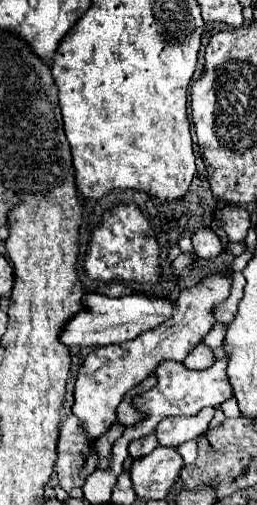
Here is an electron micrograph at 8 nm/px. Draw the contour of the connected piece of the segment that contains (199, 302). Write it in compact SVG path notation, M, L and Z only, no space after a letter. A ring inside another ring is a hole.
M207 279L207 283L199 283L199 287L183 289L177 297L177 309L165 323L147 333L141 333L131 341L97 347L85 357L75 381L73 415L81 421L83 431L91 443L97 441L107 431L107 427L115 423L117 405L123 401L129 389L147 379L161 361L183 361L193 351L193 347L215 325L211 309L227 299L229 289L231 279Z

